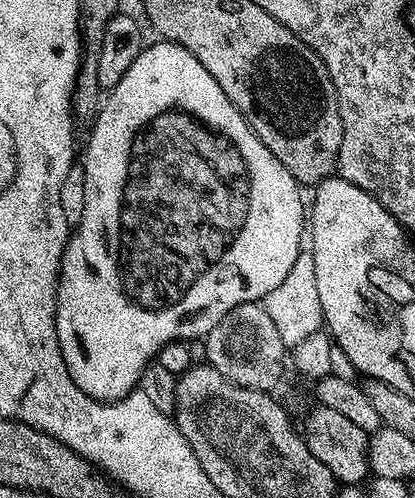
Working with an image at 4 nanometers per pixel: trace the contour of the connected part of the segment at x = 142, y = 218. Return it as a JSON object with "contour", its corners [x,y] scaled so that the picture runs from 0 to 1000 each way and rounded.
{"contour":[[[386,78],[383,88],[357,86],[340,108],[330,108],[330,124],[301,141],[301,157],[282,165],[277,177],[255,187],[243,215],[217,251],[219,275],[210,281],[210,299],[198,299],[195,327],[205,341],[205,424],[195,446],[178,452],[176,464],[161,476],[161,492],[152,504],[152,524],[142,536],[142,588],[133,608],[133,661],[147,695],[147,711],[157,719],[157,735],[227,803],[265,807],[289,803],[328,785],[345,761],[345,745],[381,717],[383,705],[400,691],[422,683],[453,687],[496,679],[571,614],[610,610],[631,604],[634,596],[660,582],[687,560],[687,550],[716,526],[720,508],[735,490],[735,410],[723,369],[706,349],[667,325],[667,317],[629,285],[600,245],[561,213],[523,169],[523,157],[446,100],[446,92],[427,92],[417,84]]]}

